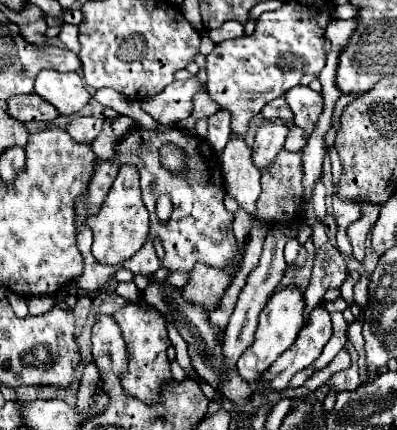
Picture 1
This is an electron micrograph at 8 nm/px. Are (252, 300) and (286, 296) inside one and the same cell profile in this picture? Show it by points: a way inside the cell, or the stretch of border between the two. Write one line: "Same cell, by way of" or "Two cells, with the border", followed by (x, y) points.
Two cells, with the border (237, 369), (237, 363), (241, 355), (253, 344), (260, 312), (266, 307), (268, 298), (279, 286)

